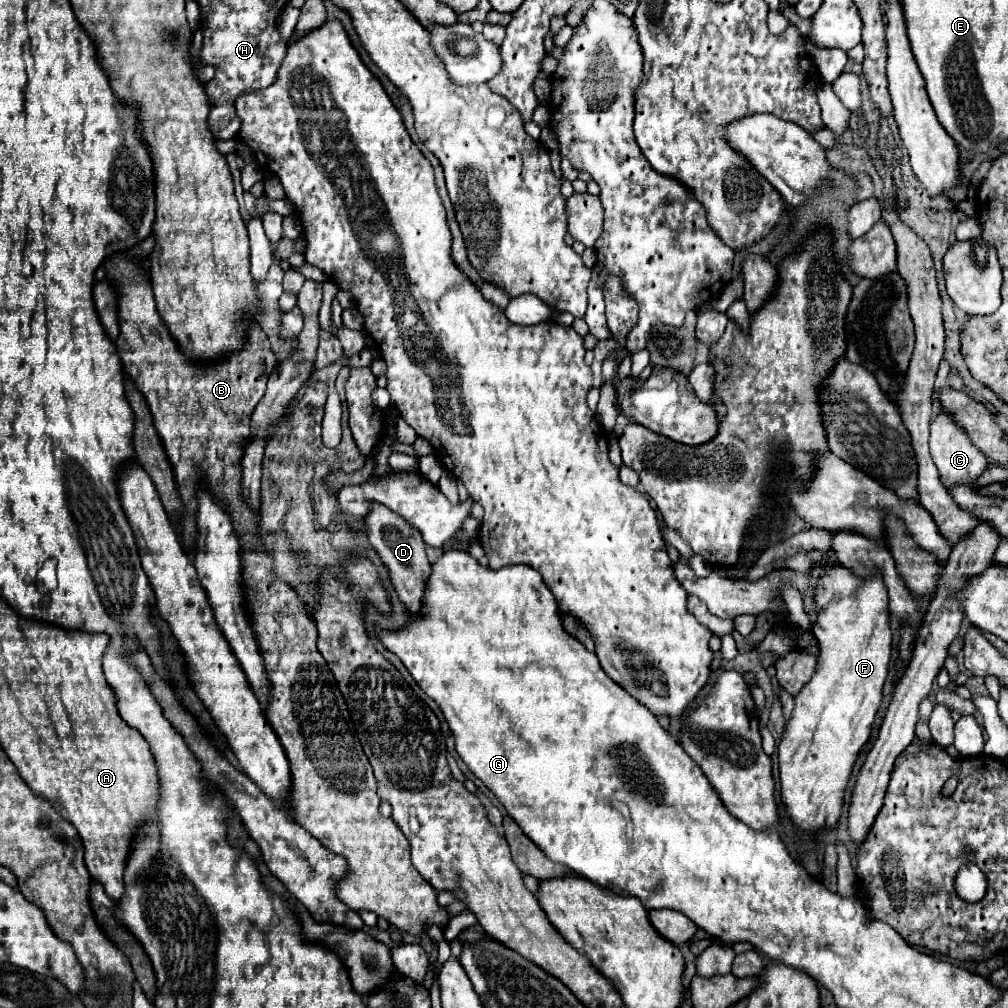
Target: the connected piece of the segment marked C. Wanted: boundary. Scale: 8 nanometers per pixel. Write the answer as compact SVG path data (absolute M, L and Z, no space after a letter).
M942 407L936 419L930 423L930 453L940 471L940 479L946 487L952 483L972 483L988 465L984 453L970 441L968 433Z

